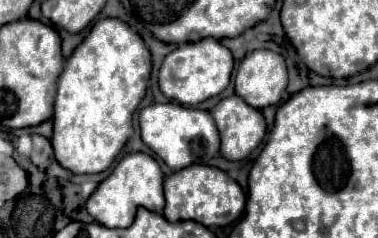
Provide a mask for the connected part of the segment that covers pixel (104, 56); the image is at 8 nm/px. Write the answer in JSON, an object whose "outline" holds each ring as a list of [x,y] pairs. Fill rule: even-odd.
{"outline":[[[102,19],[92,25],[88,37],[66,59],[64,71],[58,79],[58,95],[52,117],[54,137],[51,137],[50,141],[54,147],[54,157],[64,169],[72,173],[100,173],[112,165],[112,161],[132,135],[132,115],[144,99],[150,69],[150,51],[146,49],[142,37],[134,33],[124,21]]]}

